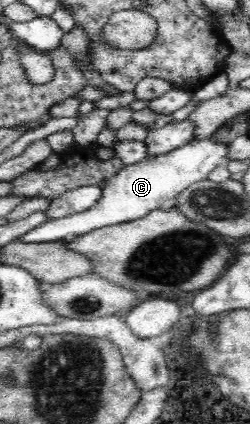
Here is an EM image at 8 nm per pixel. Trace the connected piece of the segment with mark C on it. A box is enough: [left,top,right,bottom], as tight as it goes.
[16,138,228,243]

